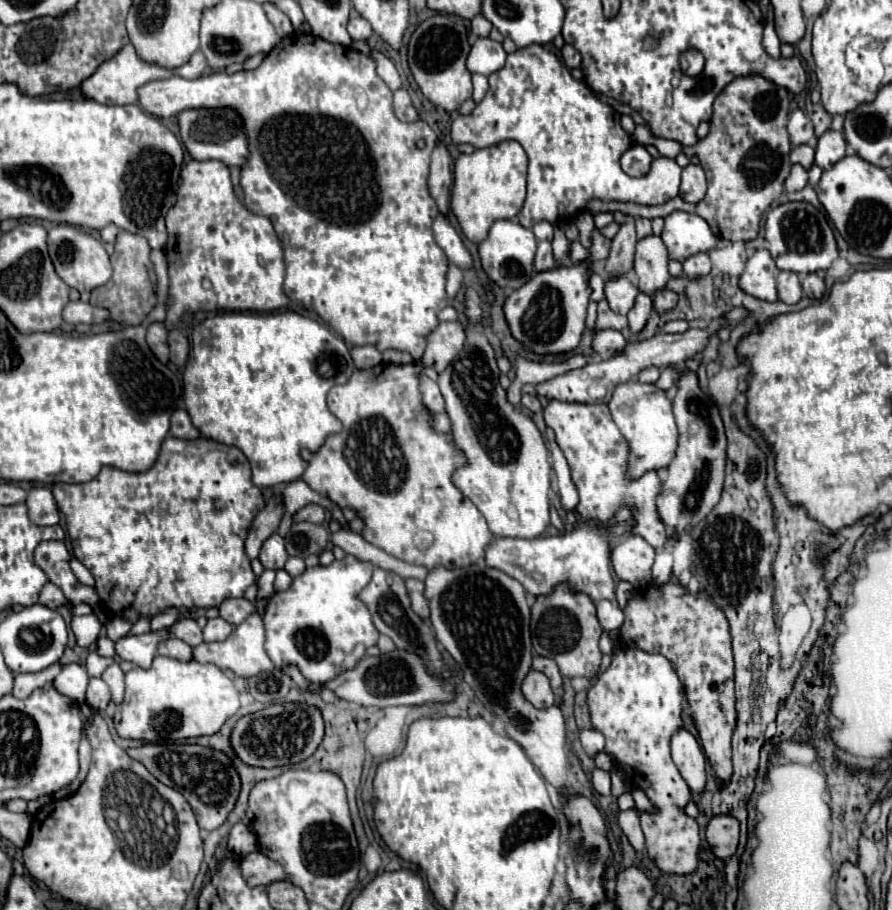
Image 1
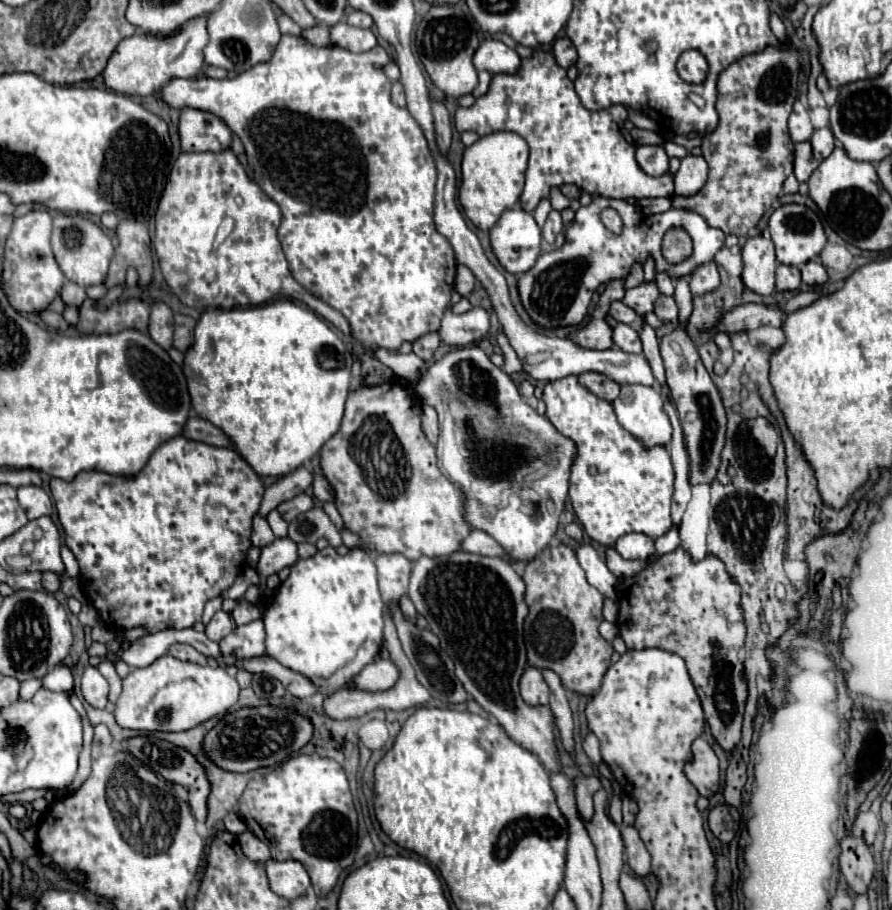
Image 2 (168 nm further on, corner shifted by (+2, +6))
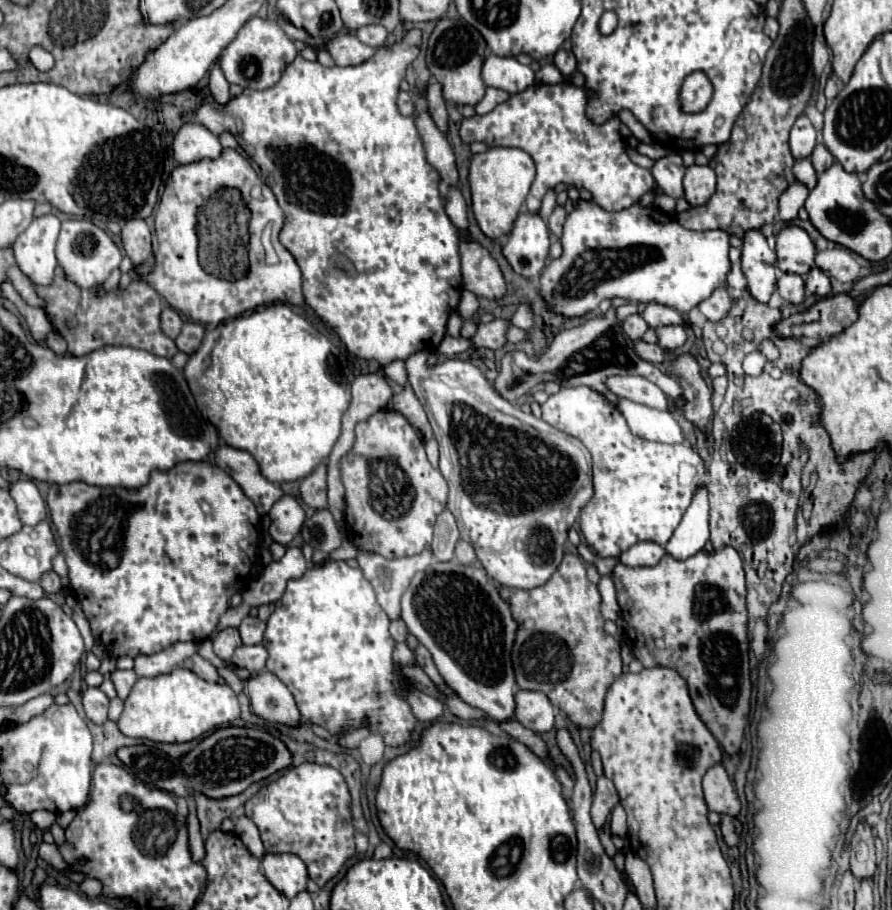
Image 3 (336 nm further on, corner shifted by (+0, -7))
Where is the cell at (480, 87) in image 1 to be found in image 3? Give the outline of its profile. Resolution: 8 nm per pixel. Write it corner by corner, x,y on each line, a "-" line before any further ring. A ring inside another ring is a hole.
487,88
485,98
475,106
475,110
477,110
477,114
487,114
487,112
491,112
497,104
501,104
501,102
505,102
505,100
509,100
509,98
511,98
509,92
503,92
503,90
497,90
497,88

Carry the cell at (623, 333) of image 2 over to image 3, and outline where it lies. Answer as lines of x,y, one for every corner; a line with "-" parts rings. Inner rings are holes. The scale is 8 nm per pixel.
637,340
637,342
635,342
635,352
637,352
643,360
647,360
647,362
651,362
651,364
659,364
659,362
663,362
663,358
665,358
665,350
663,350
661,346
657,346
657,344
647,344
647,342
643,342
643,340

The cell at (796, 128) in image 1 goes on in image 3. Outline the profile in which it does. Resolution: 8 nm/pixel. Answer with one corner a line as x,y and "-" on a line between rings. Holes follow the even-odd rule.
801,114
797,122
793,124
789,146
791,146
791,154
795,160
803,160
811,156
815,148
815,128
805,114

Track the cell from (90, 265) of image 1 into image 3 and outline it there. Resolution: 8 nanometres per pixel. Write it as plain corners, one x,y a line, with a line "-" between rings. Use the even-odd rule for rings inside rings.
65,220
61,224
61,234
57,240
57,262
65,270
67,278
73,280
81,288
93,288
103,284
111,270
121,264
123,256
117,244
109,238
105,230
95,226
89,220

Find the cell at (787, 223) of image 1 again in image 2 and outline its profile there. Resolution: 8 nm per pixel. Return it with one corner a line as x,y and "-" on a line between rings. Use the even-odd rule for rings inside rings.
781,205
777,207
769,217
769,233
775,243
777,261
785,265
805,265
811,259
817,259
821,255
821,249
827,245
827,235
823,231
823,225
815,211
811,211
805,205

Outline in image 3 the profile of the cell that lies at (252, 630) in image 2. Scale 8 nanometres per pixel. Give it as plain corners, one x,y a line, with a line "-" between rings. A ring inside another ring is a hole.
257,644
257,646
239,646
231,658
231,662
239,668
247,668
251,672
263,672
265,662
267,662
267,650

